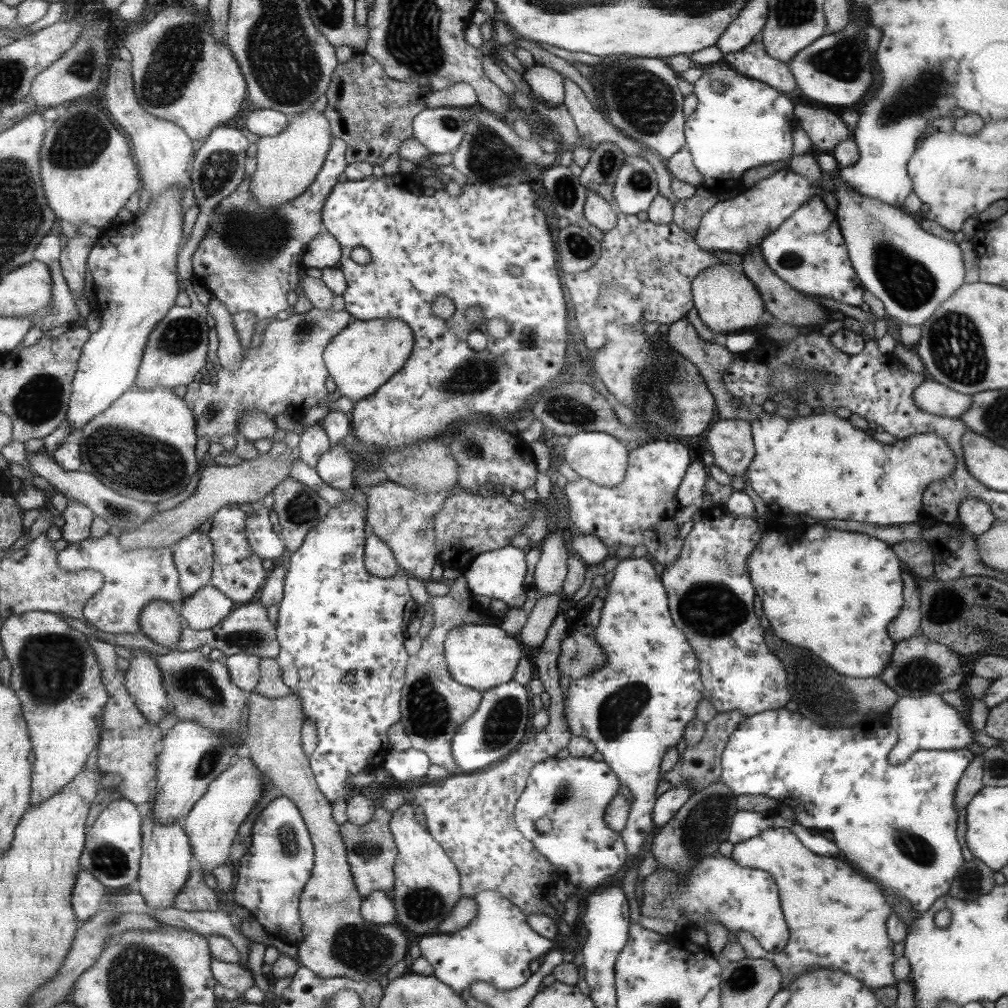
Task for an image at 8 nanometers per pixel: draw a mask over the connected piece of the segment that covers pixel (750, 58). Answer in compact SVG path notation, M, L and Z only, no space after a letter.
M758 38L743 50L723 55L722 63L730 66L738 75L767 83L781 93L790 93L795 89L795 80L788 65L769 58Z

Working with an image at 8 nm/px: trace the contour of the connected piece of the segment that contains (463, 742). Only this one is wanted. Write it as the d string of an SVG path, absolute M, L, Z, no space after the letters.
M515 680L484 692L480 708L457 729L456 736L453 737L453 754L463 772L473 773L487 769L499 758L507 758L519 749L523 744L523 738L527 736L529 710L531 710L529 693L527 685L523 686Z

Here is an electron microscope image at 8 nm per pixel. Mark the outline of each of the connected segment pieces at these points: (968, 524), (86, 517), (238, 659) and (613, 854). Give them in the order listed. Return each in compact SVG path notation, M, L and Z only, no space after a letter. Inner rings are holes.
M965 497L958 512L959 523L974 537L985 533L995 522L989 503L975 497Z
M71 500L62 516L66 522L62 526L62 538L69 545L84 542L91 537L96 517L93 509L78 500Z
M240 652L227 660L232 681L246 692L255 691L260 681L261 658L257 654Z
M551 757L533 765L527 788L516 807L517 824L533 846L577 891L611 886L617 870L625 862L627 850L623 839L604 821L609 802L621 789L612 767L603 761L589 760L589 757ZM541 818L549 820L549 832L535 829L535 822Z

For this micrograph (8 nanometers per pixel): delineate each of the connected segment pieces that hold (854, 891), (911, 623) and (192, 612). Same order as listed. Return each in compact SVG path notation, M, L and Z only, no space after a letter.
M769 827L756 837L734 844L730 858L739 866L768 871L778 886L781 910L785 910L785 922L789 922L789 930L793 930L793 938L788 940L789 946L785 945L783 950L770 953L757 946L752 935L742 930L738 930L733 940L743 948L747 957L773 962L782 975L781 988L789 986L795 976L805 974L817 966L825 966L827 970L849 970L848 973L853 978L859 979L869 988L895 984L895 978L891 974L891 964L895 962L891 952L893 946L885 932L885 920L891 914L891 908L877 886L859 876L847 864L843 864L844 860L840 857L829 858L813 854L800 843L800 839L792 831L779 827Z
M907 570L900 572L903 583L903 604L899 614L887 624L887 634L894 643L907 640L920 628L919 581Z
M208 585L183 601L180 614L193 630L209 630L227 620L237 606L221 590Z

